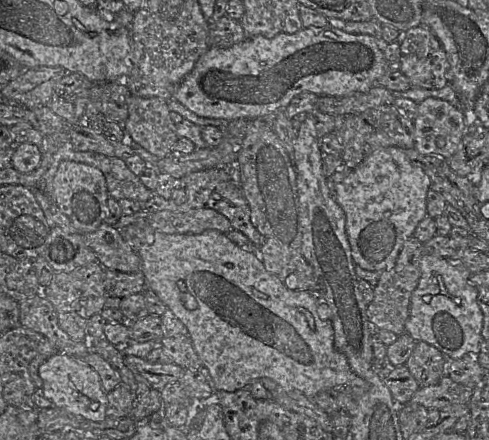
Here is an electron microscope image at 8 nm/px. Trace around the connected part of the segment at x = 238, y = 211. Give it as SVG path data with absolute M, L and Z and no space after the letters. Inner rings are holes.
M235 165L190 173L180 180L180 185L177 187L184 187L186 190L187 200L183 204L178 205L171 199L153 194L146 202L140 203L140 210L142 209L145 212L186 212L198 208L213 209L226 217L234 230L244 234L258 248L264 243L266 238L260 234L251 222L250 210L240 187L239 170Z

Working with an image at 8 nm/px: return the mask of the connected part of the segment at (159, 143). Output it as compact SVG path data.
M131 95L128 117L122 126L132 141L158 158L172 153L179 138L167 101L159 97Z

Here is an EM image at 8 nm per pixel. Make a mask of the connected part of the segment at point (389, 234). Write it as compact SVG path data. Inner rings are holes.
M397 146L385 147L374 152L343 181L334 185L334 196L346 217L346 233L352 258L358 266L365 270L382 272L395 264L404 242L413 236L419 222L427 216L426 198L429 189L428 176Z

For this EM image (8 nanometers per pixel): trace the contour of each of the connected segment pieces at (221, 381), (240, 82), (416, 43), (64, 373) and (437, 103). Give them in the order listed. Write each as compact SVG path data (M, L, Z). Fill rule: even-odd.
M207 230L201 234L155 234L150 244L143 245L138 251L141 258L141 272L145 278L146 287L152 290L166 307L185 325L188 337L191 339L195 352L206 368L211 385L214 389L227 392L247 388L251 381L268 377L274 380L284 390L297 390L308 398L313 397L321 390L331 389L343 392L352 392L353 400L365 393L367 384L350 367L346 356L335 348L334 328L330 320L322 320L318 314L318 291L299 291L288 289L280 278L267 271L263 262L254 254L239 247L226 234L216 230Z
M331 26L308 27L293 34L280 33L272 38L253 36L228 48L209 47L192 71L177 85L173 99L205 118L224 121L257 118L284 111L290 101L303 92L319 96L366 92L379 85L380 78L388 69L382 45L373 36L348 33Z
M420 25L407 30L399 43L400 71L413 87L441 89L449 84L447 54L427 26Z
M57 352L47 358L39 366L38 371L43 381L42 393L54 407L93 422L105 420L107 393L101 385L99 374L94 369L67 354Z
M428 97L418 103L418 114L413 122L414 148L422 154L436 155L445 159L456 153L468 127L467 117L458 106L434 97Z

